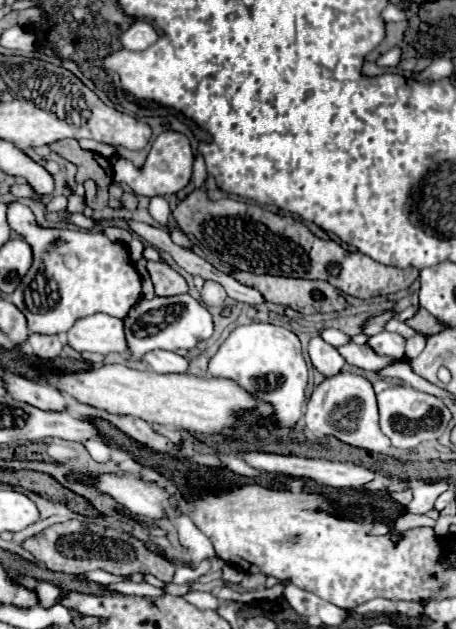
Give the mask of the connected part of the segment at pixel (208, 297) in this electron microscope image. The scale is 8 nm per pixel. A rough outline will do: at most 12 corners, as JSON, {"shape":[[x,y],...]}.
{"shape":[[205,280],[201,300],[207,306],[223,306],[227,294],[221,284]]}

